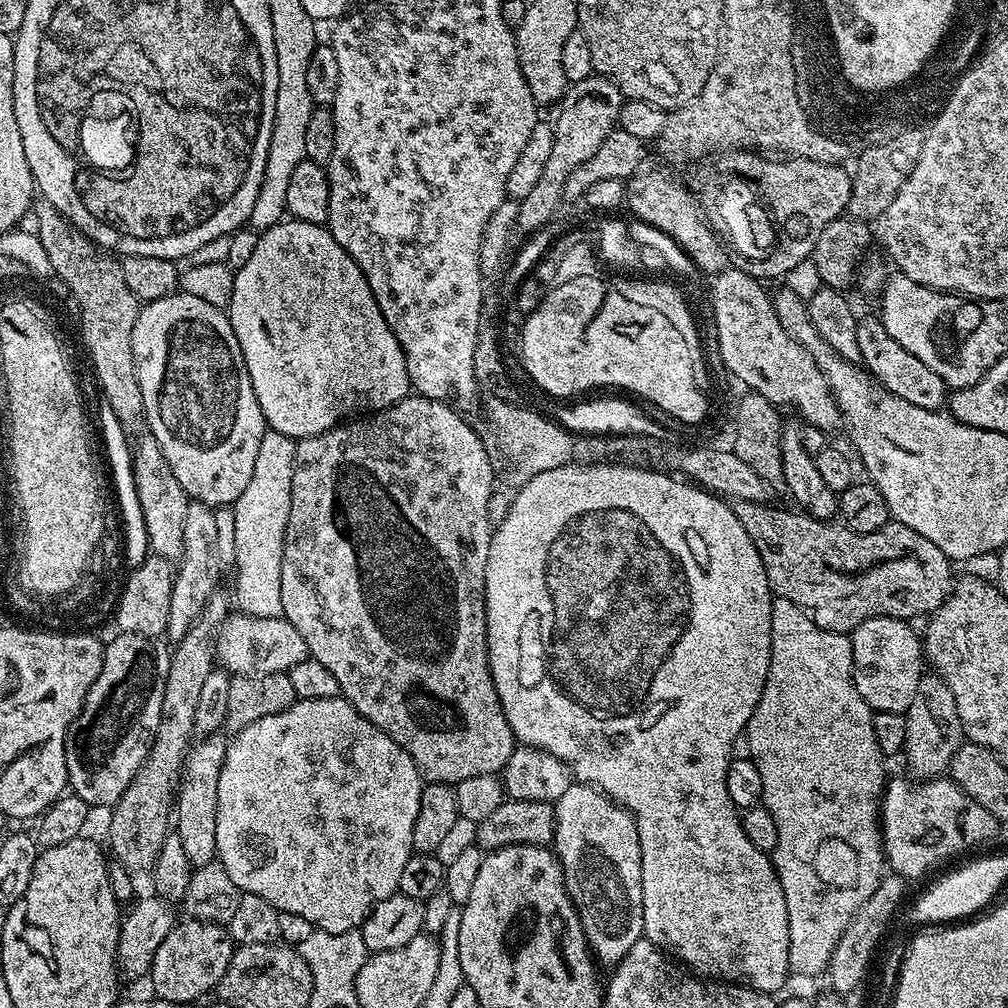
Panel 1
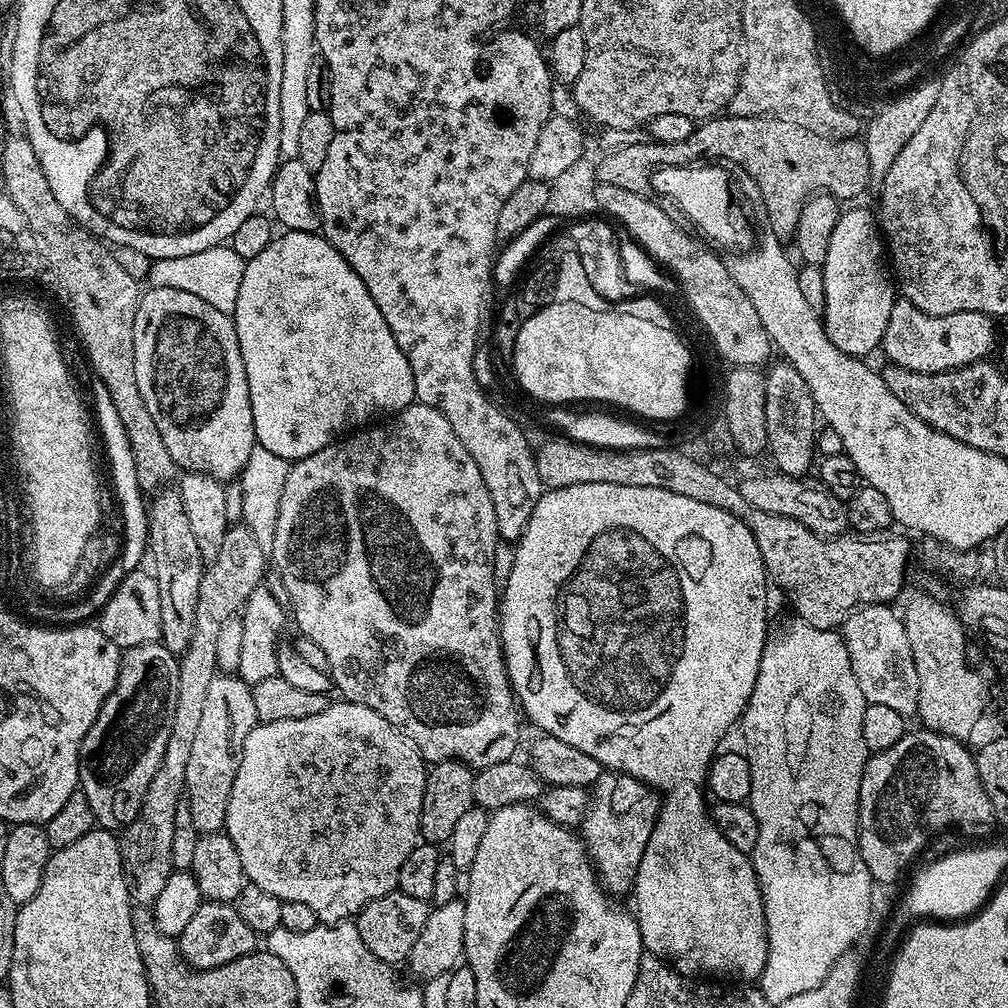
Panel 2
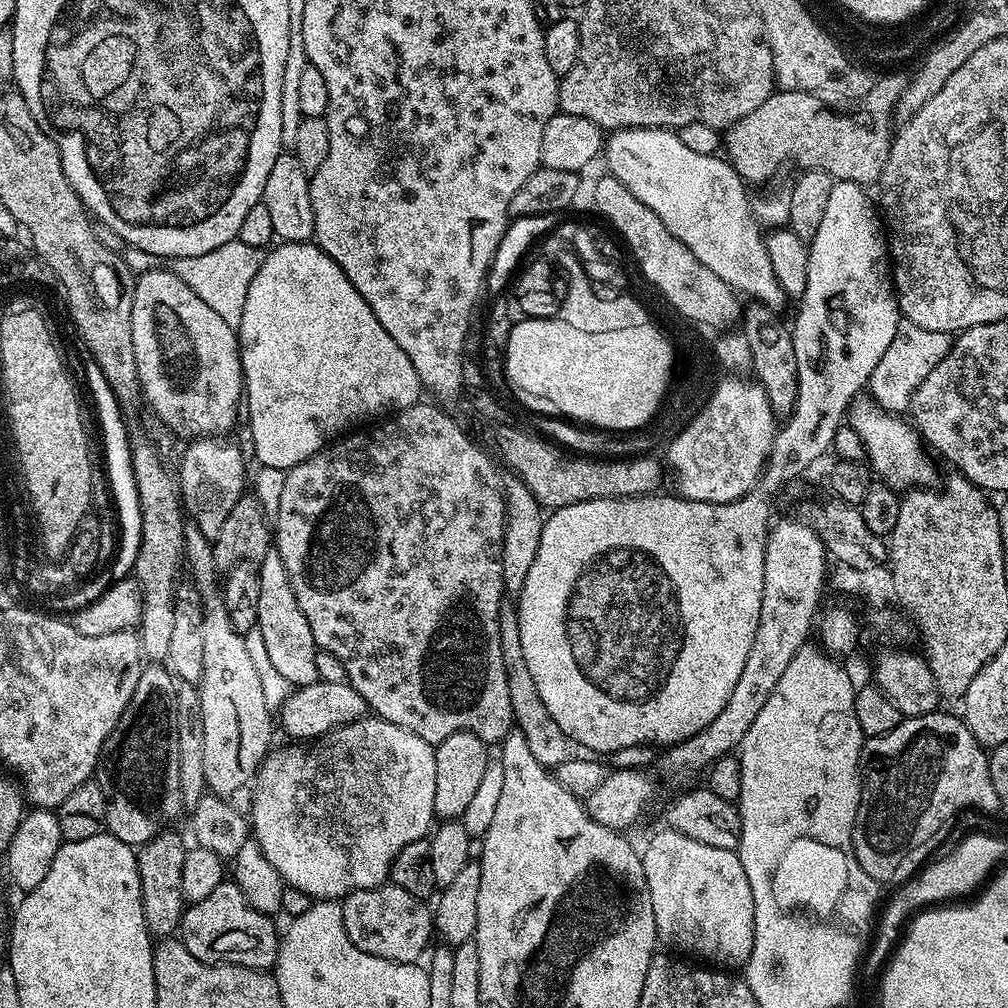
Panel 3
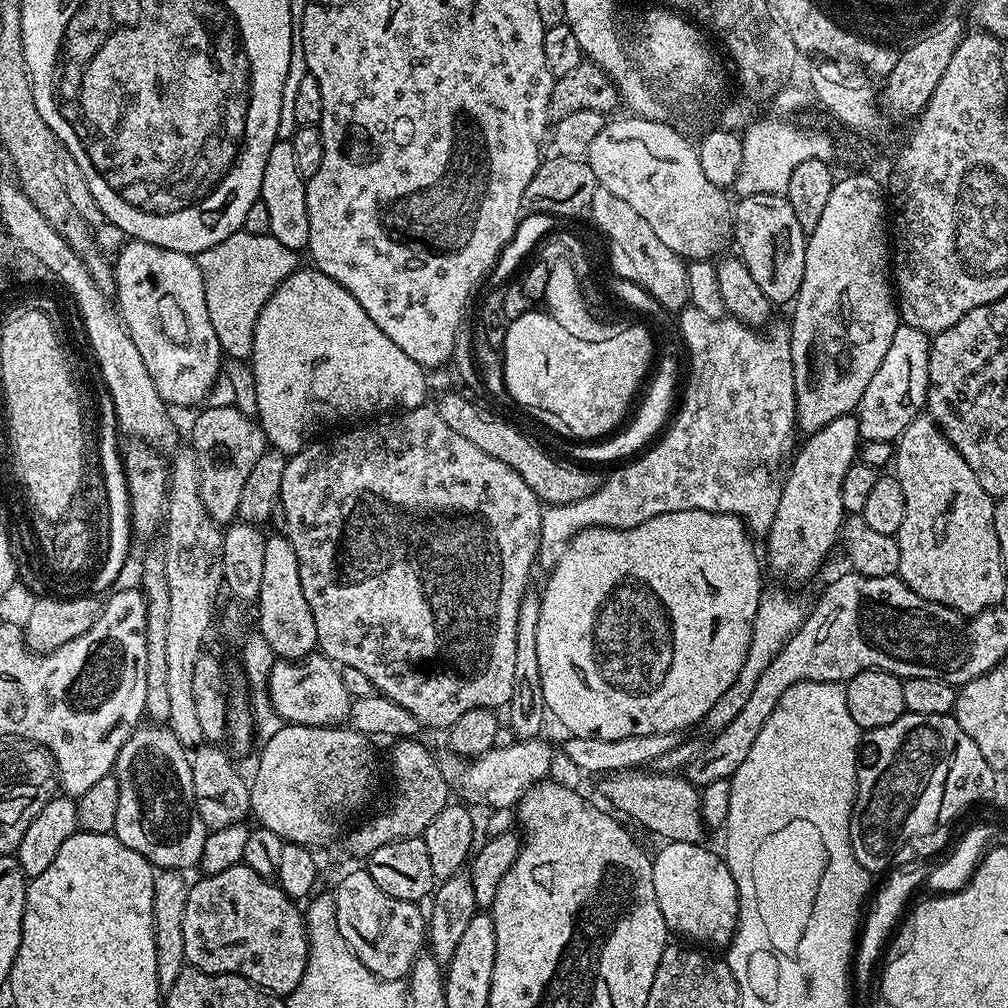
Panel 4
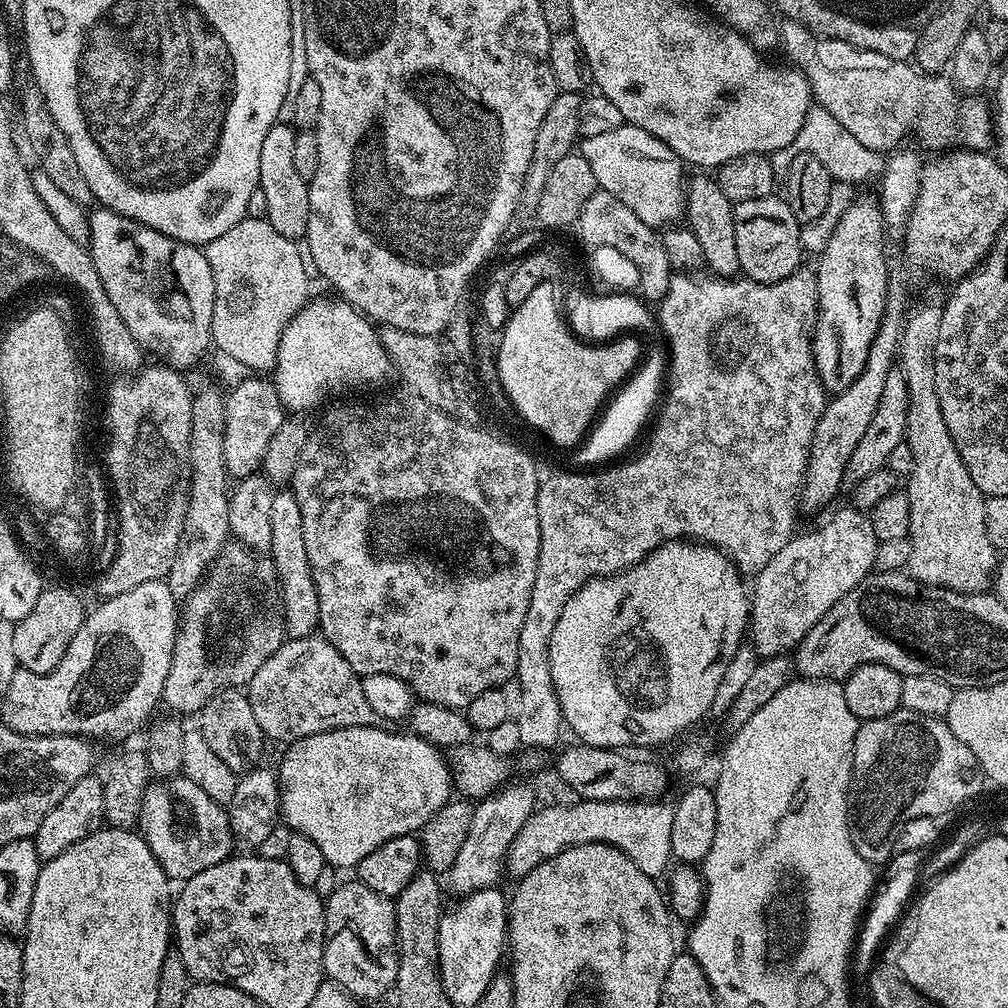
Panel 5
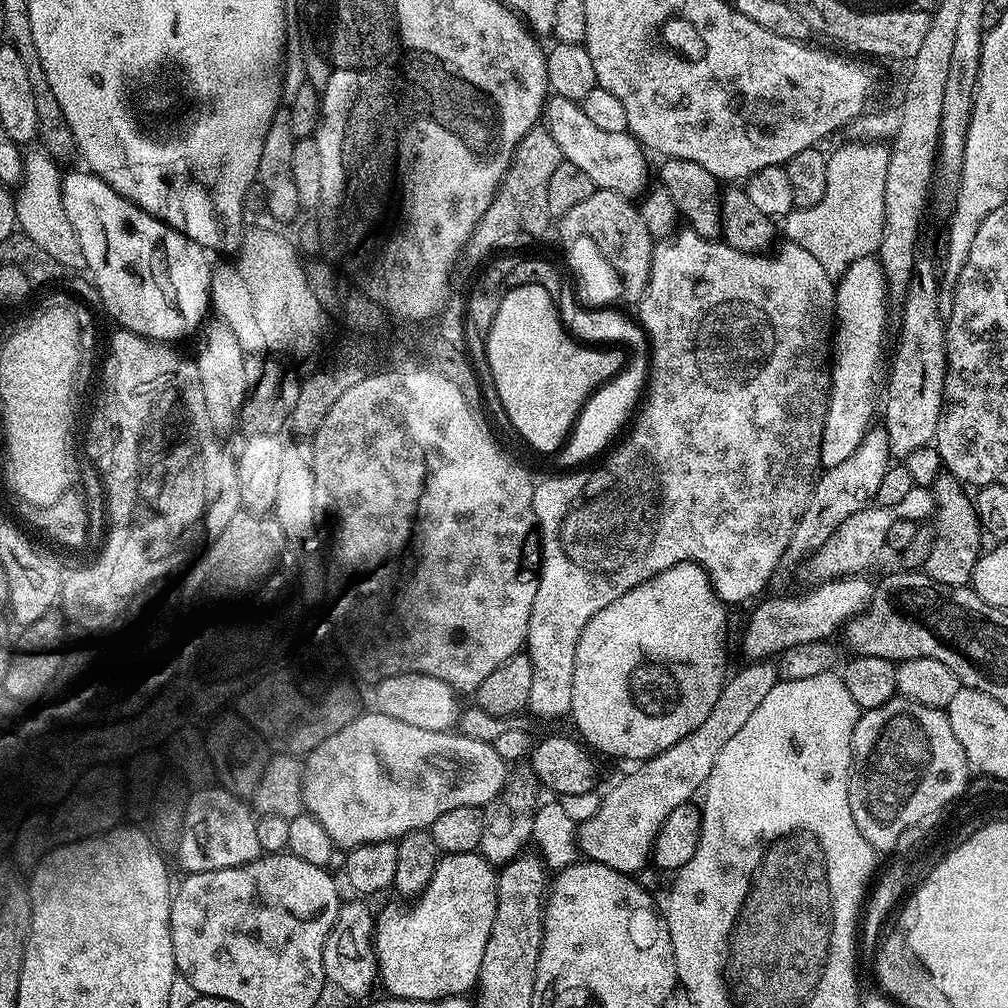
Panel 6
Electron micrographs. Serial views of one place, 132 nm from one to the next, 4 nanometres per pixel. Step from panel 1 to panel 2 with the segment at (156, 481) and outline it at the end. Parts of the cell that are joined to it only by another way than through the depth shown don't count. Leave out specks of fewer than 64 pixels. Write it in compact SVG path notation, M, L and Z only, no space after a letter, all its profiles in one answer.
M165 486L151 497L146 508L148 514L148 542L147 551L152 556L151 571L158 582L158 590L162 598L162 630L159 643L166 646L174 654L182 653L186 646L190 646L190 634L194 632L194 609L198 606L198 586L202 586L202 578L206 561L202 554L198 554L198 545L193 532L190 531L190 522L186 519L186 509L182 507L182 494L179 487Z

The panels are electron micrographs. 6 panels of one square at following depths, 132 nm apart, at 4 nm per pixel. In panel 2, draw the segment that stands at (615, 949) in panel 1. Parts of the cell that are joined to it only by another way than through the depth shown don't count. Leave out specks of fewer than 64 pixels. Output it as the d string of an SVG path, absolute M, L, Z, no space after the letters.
M604 770L600 777L590 788L588 809L584 815L582 825L582 839L585 848L588 849L588 858L596 869L596 878L600 887L612 898L624 898L633 891L636 875L638 874L638 862L642 862L642 854L646 850L646 842L650 842L650 834L656 825L656 819L660 813L662 800L655 788L648 787L641 780L632 776L625 776L623 772Z

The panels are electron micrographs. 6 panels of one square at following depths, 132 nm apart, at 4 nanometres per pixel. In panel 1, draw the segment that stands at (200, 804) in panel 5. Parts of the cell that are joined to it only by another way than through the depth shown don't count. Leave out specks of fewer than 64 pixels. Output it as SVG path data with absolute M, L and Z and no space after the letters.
M120 632L112 641L107 641L102 670L98 670L98 678L94 678L94 686L90 686L75 722L68 727L68 736L64 740L68 788L93 809L108 810L115 806L122 794L126 794L126 786L134 782L134 774L138 774L142 762L146 762L146 754L150 754L162 718L162 694L166 694L166 674L170 674L172 657L169 645L160 643L164 642L129 632Z

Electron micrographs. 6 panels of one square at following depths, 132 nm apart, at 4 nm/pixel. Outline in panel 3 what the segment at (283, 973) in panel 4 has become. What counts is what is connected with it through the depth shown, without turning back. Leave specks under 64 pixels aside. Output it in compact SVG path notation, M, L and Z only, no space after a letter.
M225 882L219 884L207 898L202 898L202 902L185 907L184 917L180 919L178 938L186 946L186 950L194 954L194 958L207 964L237 964L268 970L275 965L276 956L280 953L281 937L278 932L276 936L276 928L272 923L273 917L263 916L261 912L254 910L254 906L250 906L250 902L246 902L242 890L238 890L236 884Z

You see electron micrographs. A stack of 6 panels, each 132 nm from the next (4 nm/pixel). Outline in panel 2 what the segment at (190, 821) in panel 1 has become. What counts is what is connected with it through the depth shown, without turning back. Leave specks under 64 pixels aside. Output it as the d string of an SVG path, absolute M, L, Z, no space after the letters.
M218 674L211 680L201 722L186 764L184 783L186 803L190 806L196 828L202 834L223 829L230 790L233 789L234 777L242 758L242 746L257 722L251 685L232 674Z

